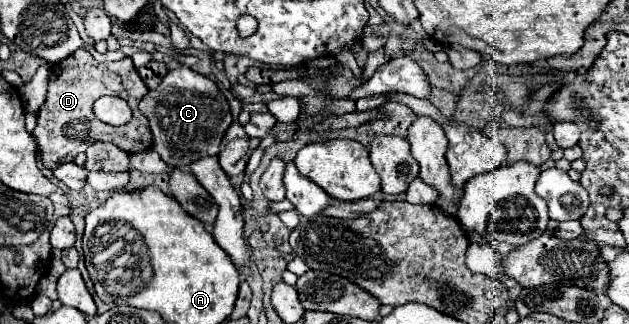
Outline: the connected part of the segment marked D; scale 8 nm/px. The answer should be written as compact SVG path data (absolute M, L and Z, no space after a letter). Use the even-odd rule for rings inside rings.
M77 49L73 55L69 55L61 63L55 63L49 73L47 99L39 109L37 127L33 131L33 137L43 151L43 157L41 157L43 165L53 171L61 163L73 161L77 153L83 153L89 147L89 143L95 143L95 141L109 141L127 153L149 149L151 131L147 127L147 119L137 111L137 103L147 91L149 91L147 85L141 81L129 57L123 57L113 63L97 63L87 49ZM103 95L115 95L129 103L133 111L133 117L129 119L129 123L121 127L113 127L95 117L93 103Z

